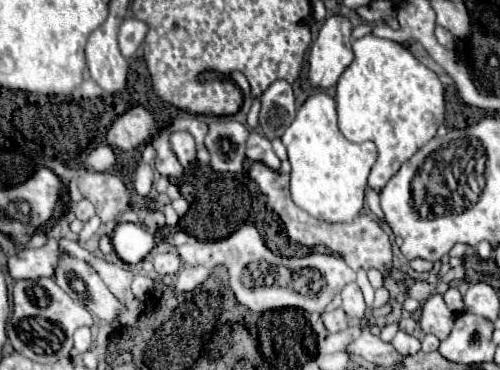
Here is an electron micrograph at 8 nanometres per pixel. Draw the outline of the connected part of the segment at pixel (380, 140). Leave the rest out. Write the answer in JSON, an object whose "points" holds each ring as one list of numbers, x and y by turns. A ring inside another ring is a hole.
{"points":[[363,36,353,40,353,62,337,82,337,118,345,138,367,138,377,146,377,162,369,174,369,188,381,190,421,146,437,132,445,118,443,84,435,72,417,62,401,44]]}

